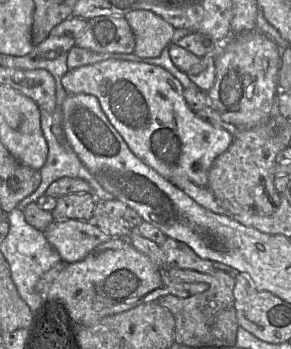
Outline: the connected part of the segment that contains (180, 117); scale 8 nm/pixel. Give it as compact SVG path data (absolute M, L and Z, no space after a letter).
M107 59L68 70L61 81L68 94L96 96L130 150L171 182L174 178L187 178L198 186L207 187L213 162L234 140L228 129L213 126L196 115L184 99L181 82L161 66Z

